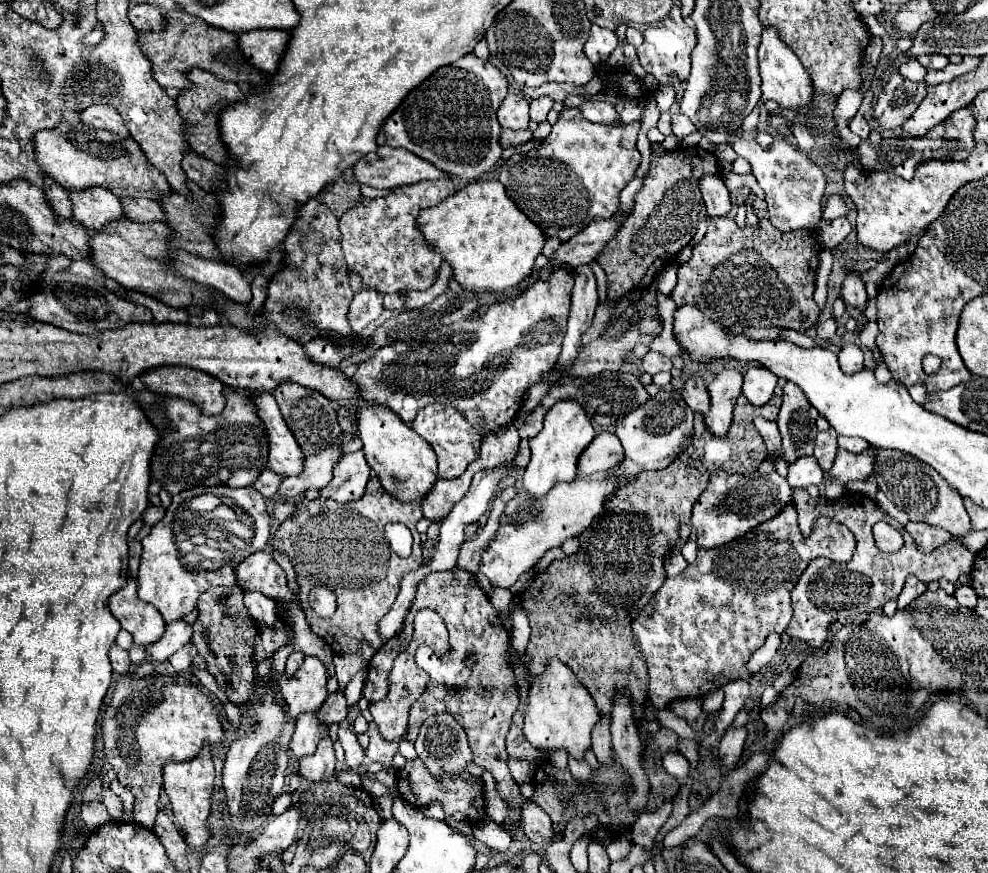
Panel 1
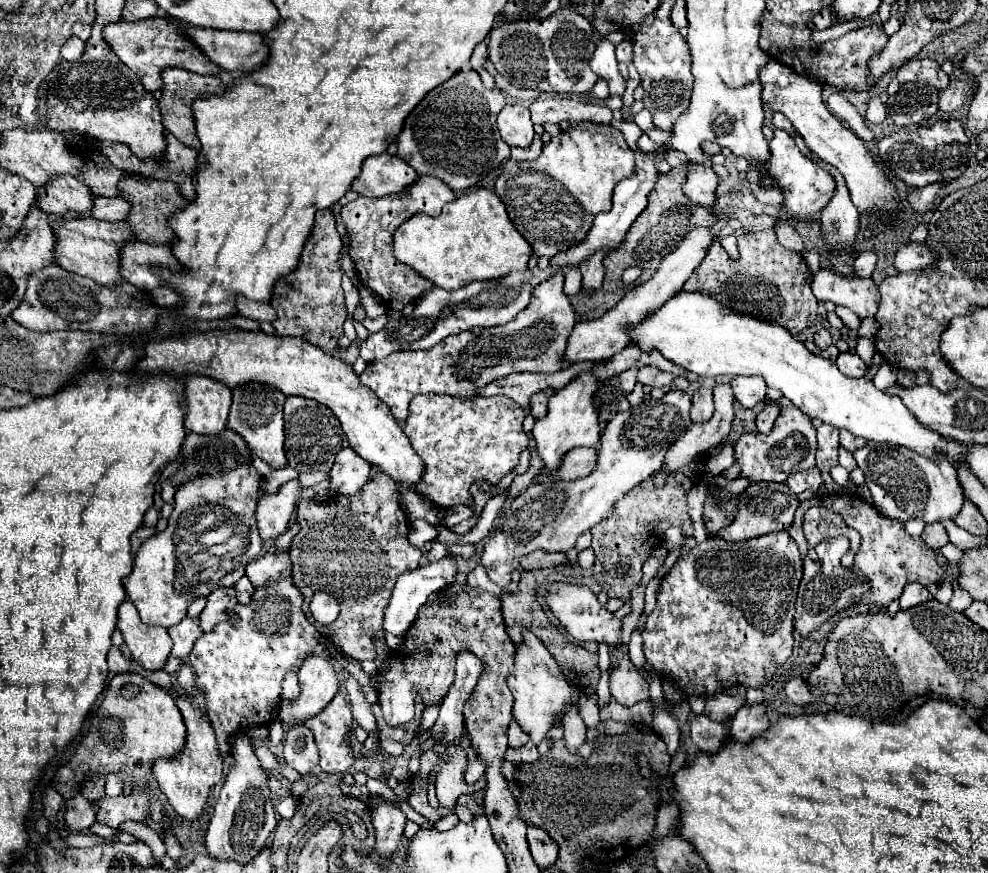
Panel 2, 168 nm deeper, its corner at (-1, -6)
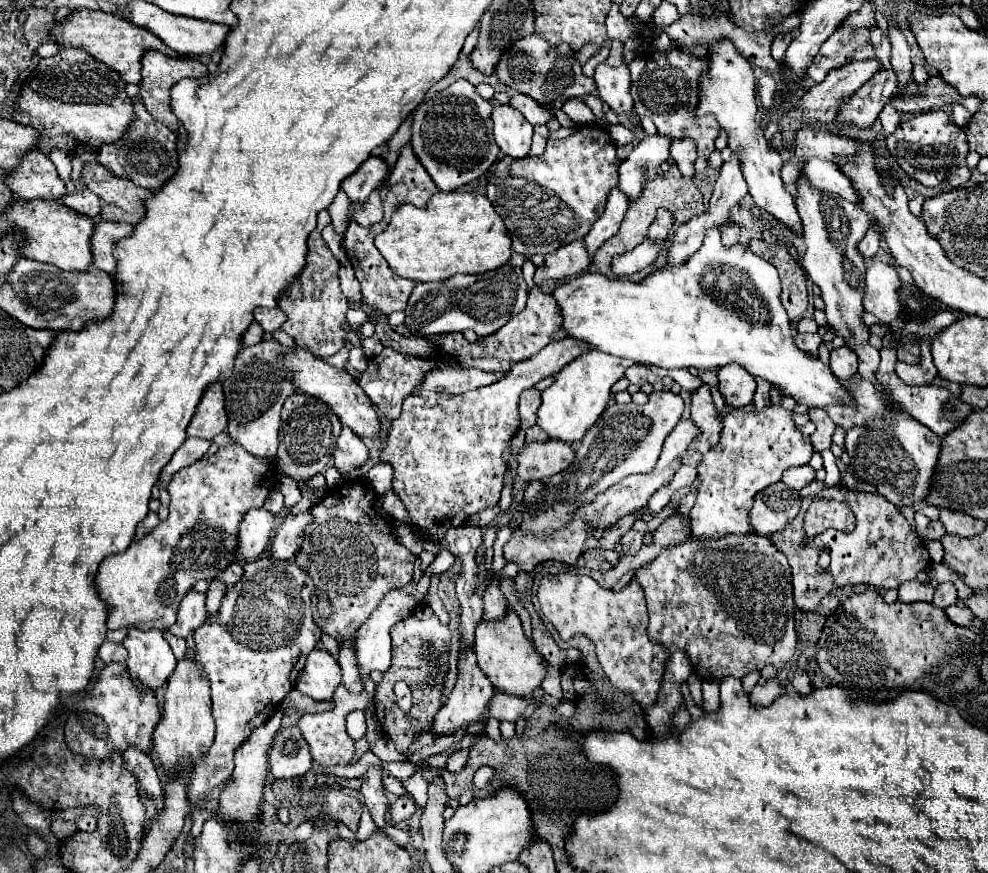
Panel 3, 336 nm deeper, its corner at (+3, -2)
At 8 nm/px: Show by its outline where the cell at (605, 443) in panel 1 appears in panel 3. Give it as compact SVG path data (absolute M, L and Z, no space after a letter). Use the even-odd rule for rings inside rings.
M548 440L544 444L530 444L518 454L518 478L524 482L550 478L566 470L576 460L572 444L562 440Z

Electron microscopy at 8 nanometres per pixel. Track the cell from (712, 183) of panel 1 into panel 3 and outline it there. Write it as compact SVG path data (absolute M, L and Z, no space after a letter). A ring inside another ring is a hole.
M674 140L670 146L670 154L680 168L682 176L692 180L694 178L694 160L696 160L696 146L692 140Z

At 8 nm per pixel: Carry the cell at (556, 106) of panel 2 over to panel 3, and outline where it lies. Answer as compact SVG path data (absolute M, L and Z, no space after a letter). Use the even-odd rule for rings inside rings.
M514 94L512 96L512 106L514 108L518 108L524 116L526 116L526 120L530 122L530 124L546 124L550 118L554 118L554 114L552 114L552 110L548 110L546 106L542 106L540 102L536 102L534 98L530 98L530 96L526 96L526 94Z

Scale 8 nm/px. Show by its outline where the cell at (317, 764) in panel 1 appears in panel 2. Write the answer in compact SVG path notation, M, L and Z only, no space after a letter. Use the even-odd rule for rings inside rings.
M336 694L332 702L316 716L308 718L304 726L314 734L320 750L320 768L328 774L348 772L356 760L352 746L346 744L346 736L352 732L352 710L344 694Z

